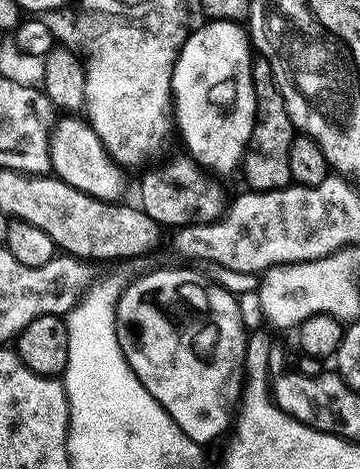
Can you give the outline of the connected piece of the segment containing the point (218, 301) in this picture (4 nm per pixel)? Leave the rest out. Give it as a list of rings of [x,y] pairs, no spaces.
[[[156,269],[153,273],[148,273],[145,277],[140,277],[131,282],[128,288],[120,295],[120,302],[116,305],[116,334],[118,343],[122,347],[122,355],[126,355],[126,363],[138,375],[140,385],[154,395],[154,399],[178,423],[178,427],[186,436],[197,445],[207,446],[207,441],[212,441],[215,437],[220,437],[224,432],[229,432],[234,421],[234,406],[240,400],[242,386],[246,376],[244,370],[244,352],[250,347],[249,334],[244,329],[244,317],[240,314],[240,305],[236,302],[236,297],[228,289],[223,289],[220,285],[215,285],[212,281],[207,281],[204,277],[199,277],[192,269]]]

